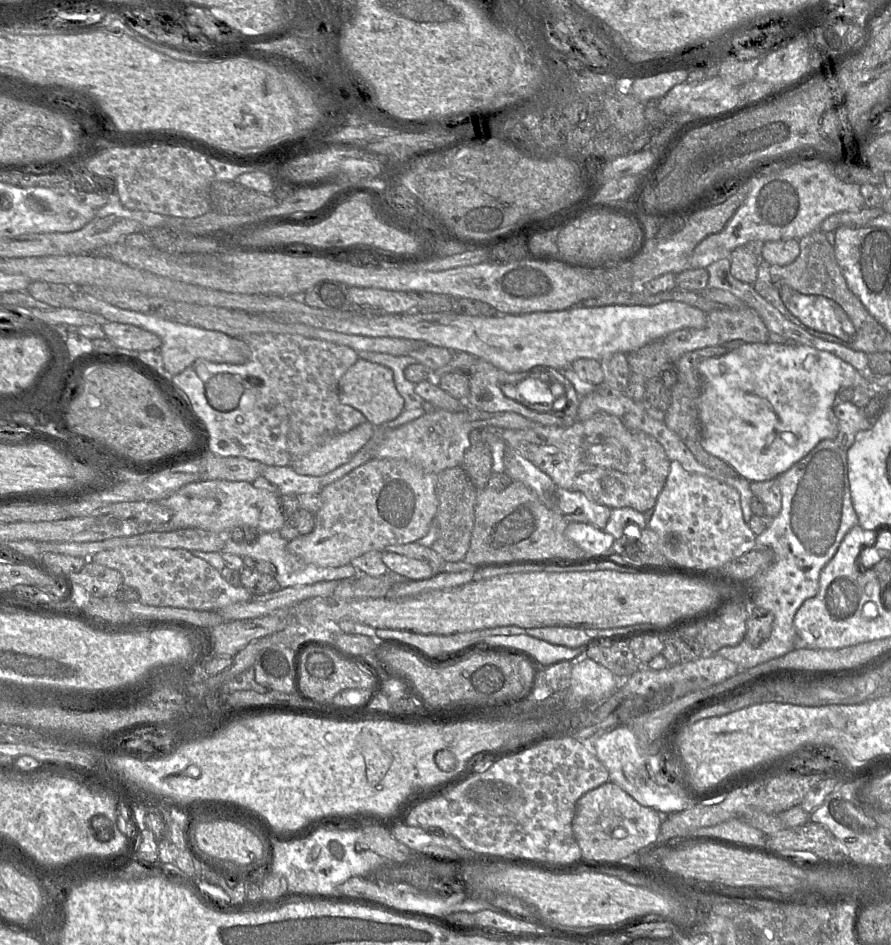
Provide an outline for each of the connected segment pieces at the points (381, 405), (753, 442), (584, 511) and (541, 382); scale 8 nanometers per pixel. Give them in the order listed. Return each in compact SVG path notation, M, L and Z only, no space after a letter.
M358 359L340 378L338 395L342 404L360 411L373 426L392 421L404 411L404 400L396 389L393 372L362 359Z
M745 343L723 356L704 360L698 370L701 379L699 419L702 446L750 482L776 479L820 441L837 436L838 420L833 408L841 389L869 390L869 380L852 365L828 351L804 345Z
M506 447L504 455L504 467L506 473L512 481L525 483L535 492L539 500L551 511L561 515L569 523L581 522L591 524L601 530L604 529L609 519L611 508L589 499L579 491L570 491L558 486L550 476L534 466L515 450Z
M547 370L528 373L515 387L504 386L505 396L536 412L562 411L569 400L564 384Z

